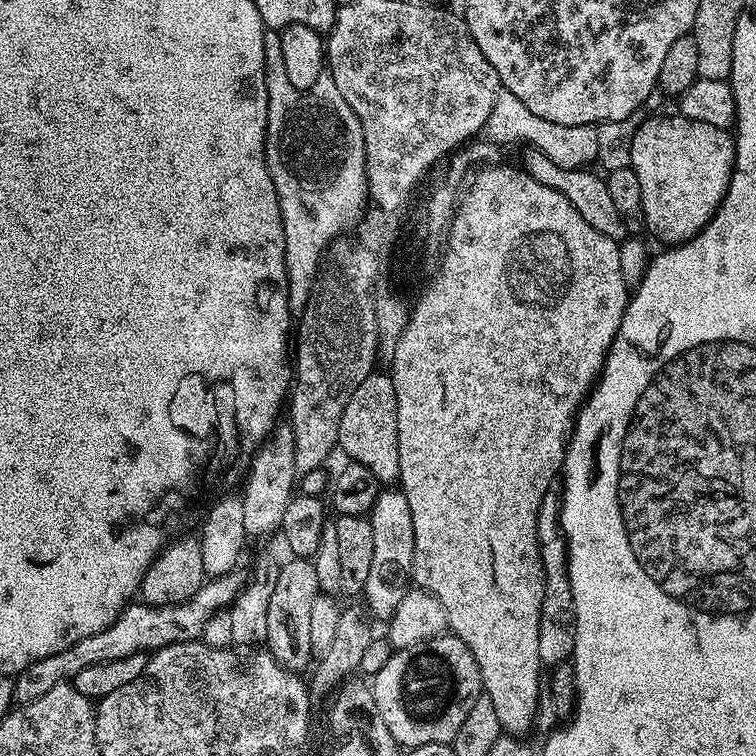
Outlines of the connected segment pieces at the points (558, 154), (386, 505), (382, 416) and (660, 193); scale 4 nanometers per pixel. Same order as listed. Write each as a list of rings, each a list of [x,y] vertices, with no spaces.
[[[503,90],[496,95],[494,110],[490,110],[490,118],[486,118],[482,136],[485,141],[497,146],[504,146],[507,140],[525,140],[525,145],[546,154],[546,158],[550,158],[550,162],[554,162],[559,168],[587,169],[598,154],[598,134],[593,125],[558,126],[554,122],[546,122],[546,118],[538,118],[538,114],[526,110],[526,106],[522,106],[522,102],[514,98],[514,94]]]
[[[396,486],[381,487],[367,517],[370,530],[374,533],[374,559],[370,565],[370,574],[366,578],[362,600],[365,600],[363,603],[367,611],[377,621],[380,619],[380,622],[386,622],[392,617],[394,610],[398,610],[398,602],[406,598],[413,583],[414,518],[410,515],[410,502],[406,502],[406,494]]]
[[[372,371],[369,376],[362,378],[358,390],[350,394],[350,402],[346,402],[346,410],[342,410],[342,418],[338,422],[336,443],[348,460],[366,466],[366,470],[370,470],[376,480],[399,481],[398,398],[394,394],[394,382],[387,371]]]
[[[673,114],[673,116],[656,116],[653,120],[644,118],[637,133],[634,134],[633,145],[630,146],[630,158],[632,159],[630,166],[634,170],[634,174],[638,174],[638,183],[642,189],[642,210],[644,211],[644,222],[647,231],[649,233],[652,231],[661,240],[661,245],[675,246],[686,243],[687,240],[694,238],[708,225],[710,218],[714,218],[714,214],[718,210],[718,206],[730,186],[732,167],[734,166],[734,154],[736,153],[736,141],[733,133],[729,129],[727,132],[726,128],[724,126],[710,126],[706,122],[694,122],[685,116]]]

